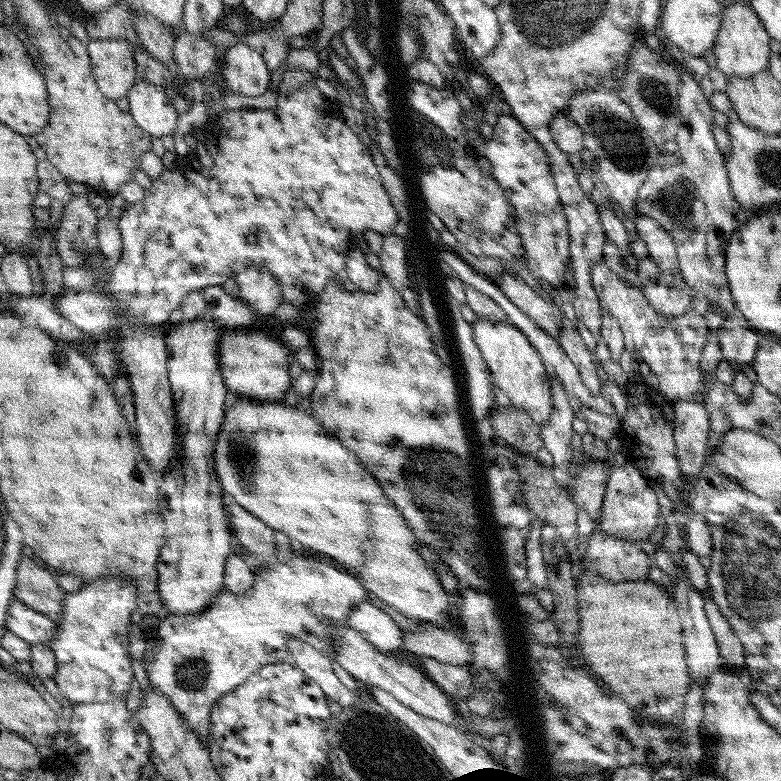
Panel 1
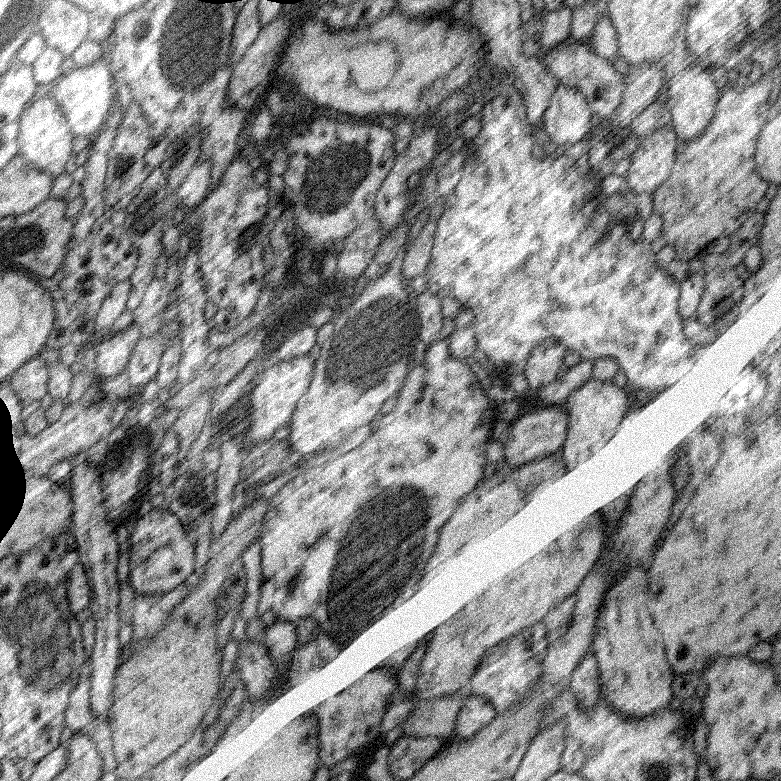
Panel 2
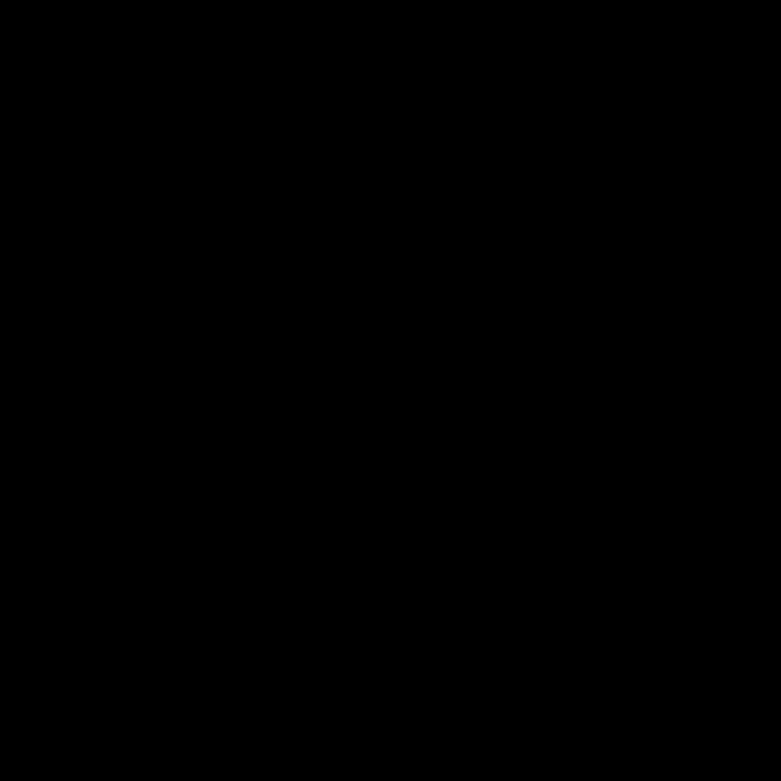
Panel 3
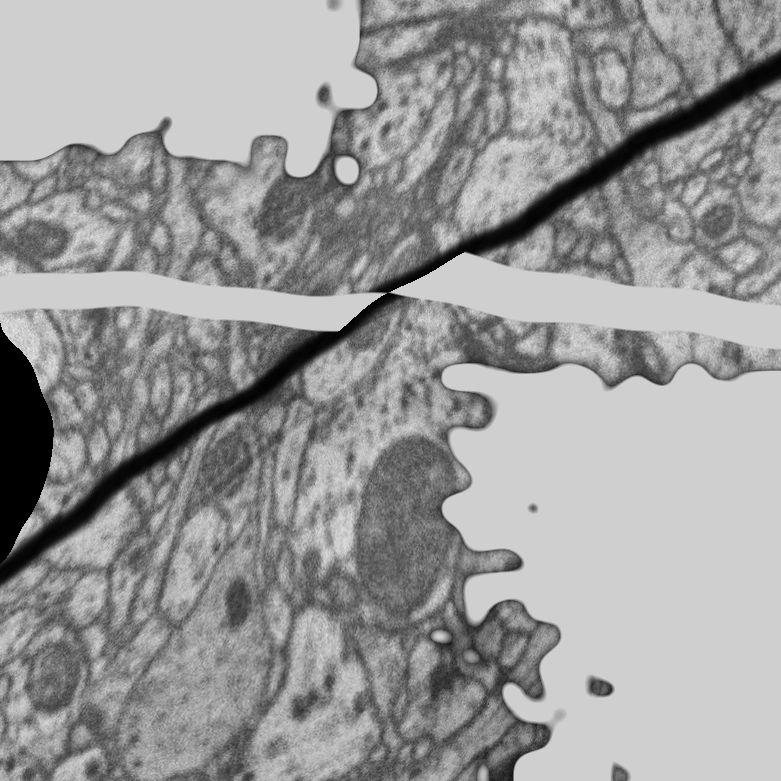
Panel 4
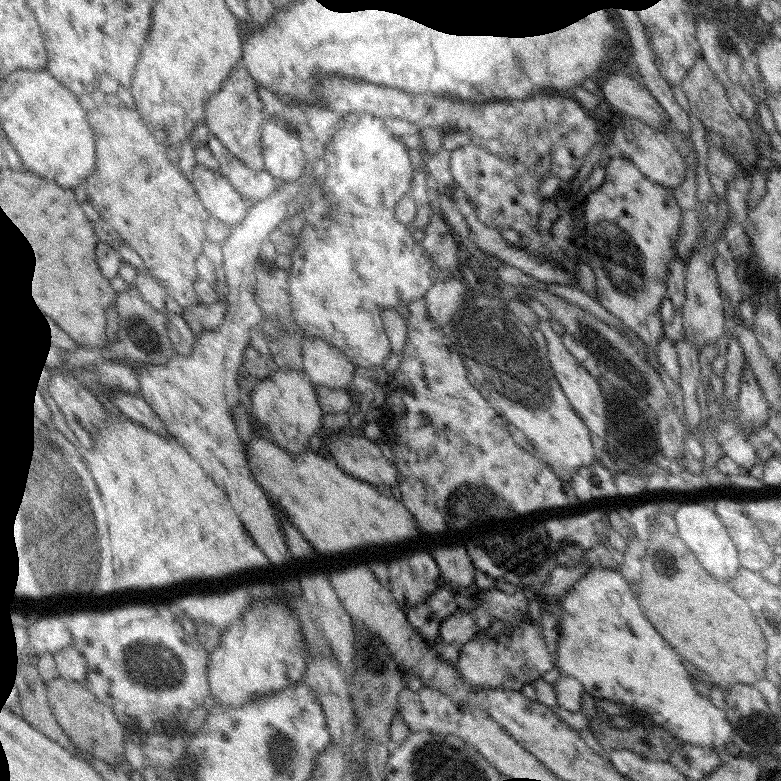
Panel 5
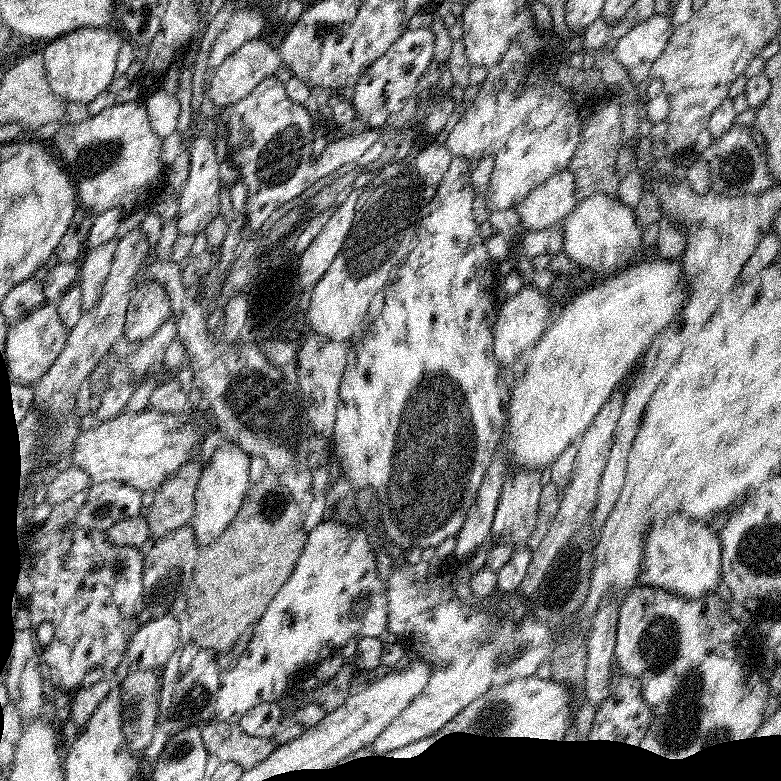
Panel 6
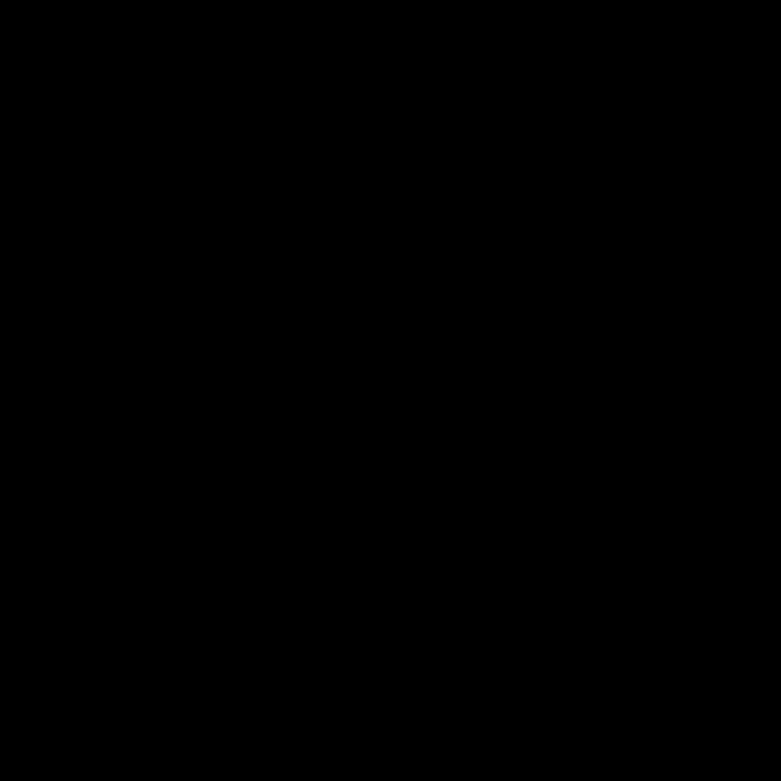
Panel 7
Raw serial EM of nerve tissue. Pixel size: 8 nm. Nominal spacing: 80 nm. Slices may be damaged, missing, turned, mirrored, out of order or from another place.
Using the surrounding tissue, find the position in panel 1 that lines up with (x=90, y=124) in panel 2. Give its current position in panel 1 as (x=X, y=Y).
(x=693, y=42)

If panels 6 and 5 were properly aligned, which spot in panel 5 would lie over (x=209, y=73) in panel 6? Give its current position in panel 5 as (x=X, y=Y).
(x=681, y=146)

